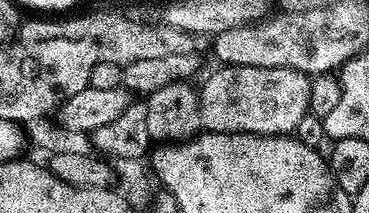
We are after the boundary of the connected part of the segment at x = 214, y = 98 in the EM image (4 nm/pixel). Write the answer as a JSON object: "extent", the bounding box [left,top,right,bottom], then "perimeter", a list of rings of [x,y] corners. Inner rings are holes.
{"extent":[198,65,312,135],"perimeter":[[[221,65],[220,70],[216,70],[204,82],[204,87],[199,87],[198,93],[200,96],[200,125],[205,131],[213,134],[283,134],[291,135],[292,130],[304,117],[309,117],[310,111],[310,88],[312,87],[312,78],[307,74],[303,74],[300,70],[295,70],[290,66],[284,68],[254,68],[253,66],[225,66]]]}

